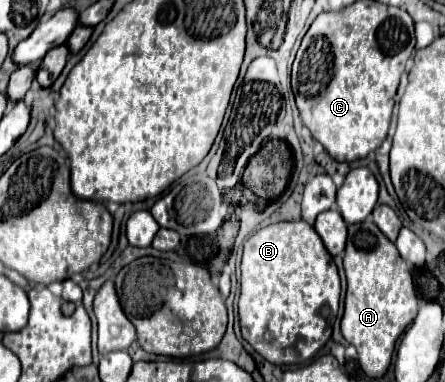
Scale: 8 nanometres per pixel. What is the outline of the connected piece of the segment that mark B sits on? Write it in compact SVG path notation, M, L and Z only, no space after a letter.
M303 220L277 222L257 230L247 242L241 260L239 320L241 336L271 364L303 364L313 358L331 338L339 310L341 282L331 254L325 250L315 228Z

